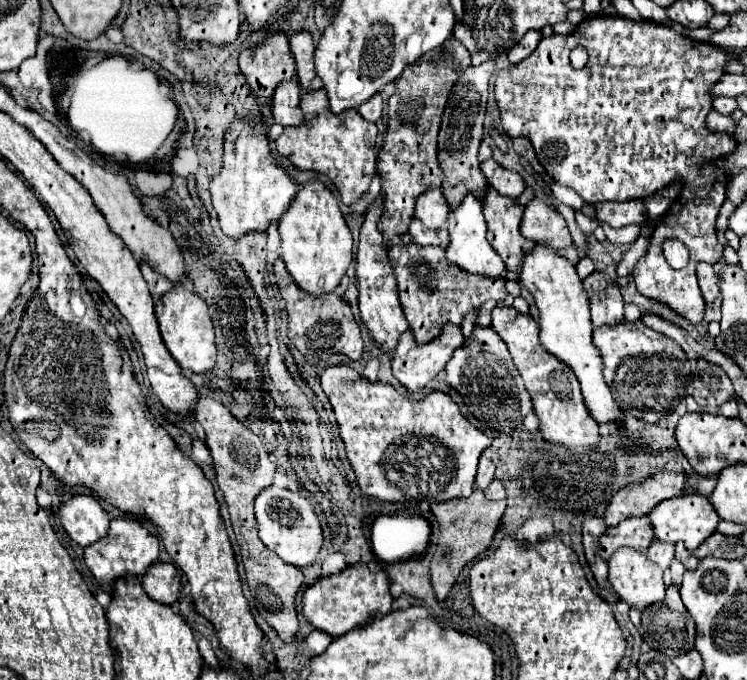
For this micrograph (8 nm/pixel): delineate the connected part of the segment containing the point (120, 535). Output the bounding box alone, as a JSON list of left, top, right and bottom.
[85,518,159,586]

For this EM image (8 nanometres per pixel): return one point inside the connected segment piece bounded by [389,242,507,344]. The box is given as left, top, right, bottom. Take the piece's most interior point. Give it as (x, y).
(432, 291)

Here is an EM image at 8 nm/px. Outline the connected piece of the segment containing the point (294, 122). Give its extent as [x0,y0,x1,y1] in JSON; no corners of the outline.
[271,78,303,128]

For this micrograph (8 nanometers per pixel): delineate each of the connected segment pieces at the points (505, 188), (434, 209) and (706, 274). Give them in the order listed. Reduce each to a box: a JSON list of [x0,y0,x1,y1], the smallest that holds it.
[[481,158,525,198],[415,188,449,228],[697,262,719,302]]

